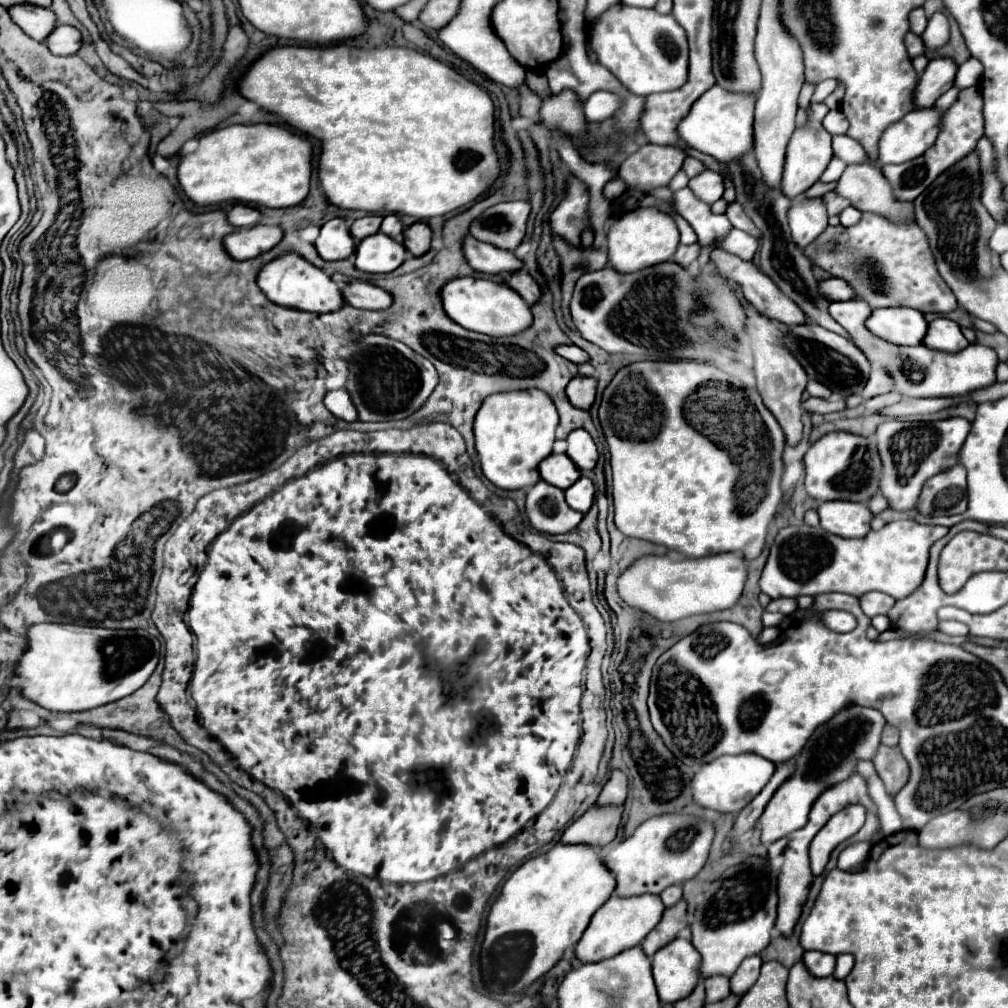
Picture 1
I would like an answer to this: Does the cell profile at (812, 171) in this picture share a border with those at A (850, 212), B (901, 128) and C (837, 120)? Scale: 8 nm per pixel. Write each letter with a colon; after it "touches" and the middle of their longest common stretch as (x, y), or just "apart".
A: apart
B: apart
C: touches (824, 126)

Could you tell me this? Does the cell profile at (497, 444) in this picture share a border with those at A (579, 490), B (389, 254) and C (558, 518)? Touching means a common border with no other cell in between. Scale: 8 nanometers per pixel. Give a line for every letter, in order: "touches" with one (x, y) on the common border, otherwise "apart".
A: apart
B: apart
C: touches (533, 485)

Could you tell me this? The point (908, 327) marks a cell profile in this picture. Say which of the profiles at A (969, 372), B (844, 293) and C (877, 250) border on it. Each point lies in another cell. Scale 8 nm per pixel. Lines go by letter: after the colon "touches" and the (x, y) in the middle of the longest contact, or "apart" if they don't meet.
A: touches (885, 339)
B: apart
C: touches (900, 306)

